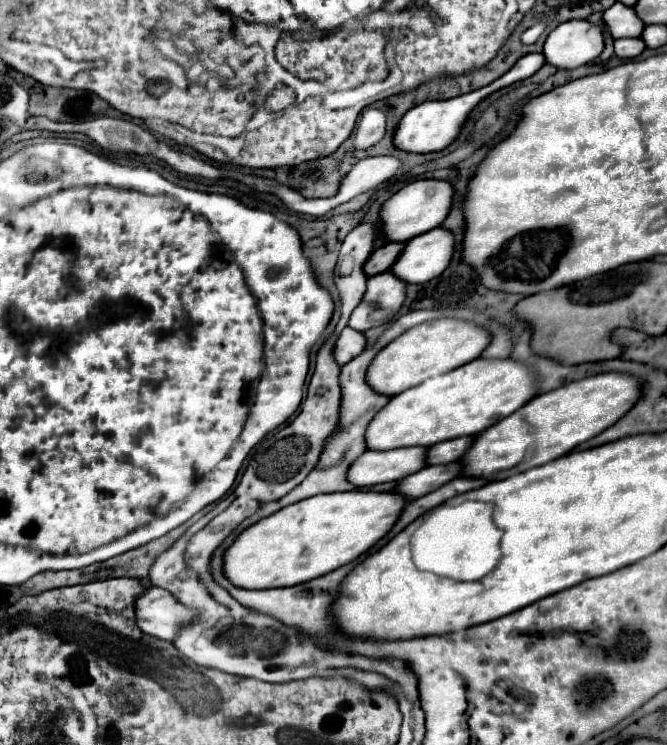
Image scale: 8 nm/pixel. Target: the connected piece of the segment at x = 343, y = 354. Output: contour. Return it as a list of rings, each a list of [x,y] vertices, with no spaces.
[[[345,327],[341,331],[341,335],[339,335],[339,339],[335,341],[333,355],[335,355],[335,361],[339,365],[345,365],[353,357],[357,357],[363,349],[365,349],[365,335],[355,331],[355,329],[351,329],[351,327]]]

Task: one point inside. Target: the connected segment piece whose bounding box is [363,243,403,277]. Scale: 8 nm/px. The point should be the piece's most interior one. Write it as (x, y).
(381, 259)

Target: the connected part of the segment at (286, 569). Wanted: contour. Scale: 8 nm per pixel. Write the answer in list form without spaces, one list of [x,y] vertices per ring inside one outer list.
[[[347,491],[303,499],[249,525],[237,535],[223,555],[223,573],[235,587],[251,589],[307,583],[307,579],[351,563],[373,547],[395,525],[405,505],[407,499],[397,493],[373,491]]]

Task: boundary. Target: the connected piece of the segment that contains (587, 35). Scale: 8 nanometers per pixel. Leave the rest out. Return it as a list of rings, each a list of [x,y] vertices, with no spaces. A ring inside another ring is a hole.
[[[565,21],[545,41],[545,63],[557,69],[577,69],[603,51],[603,29],[589,21]]]

